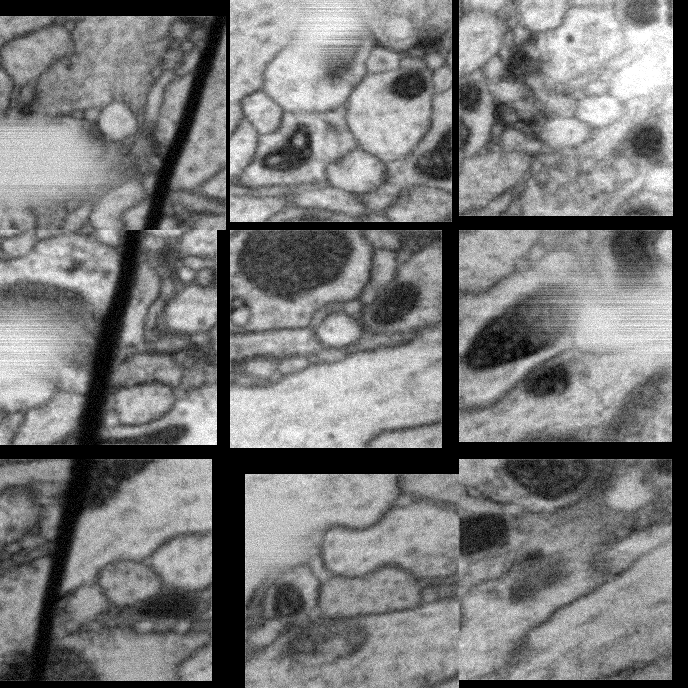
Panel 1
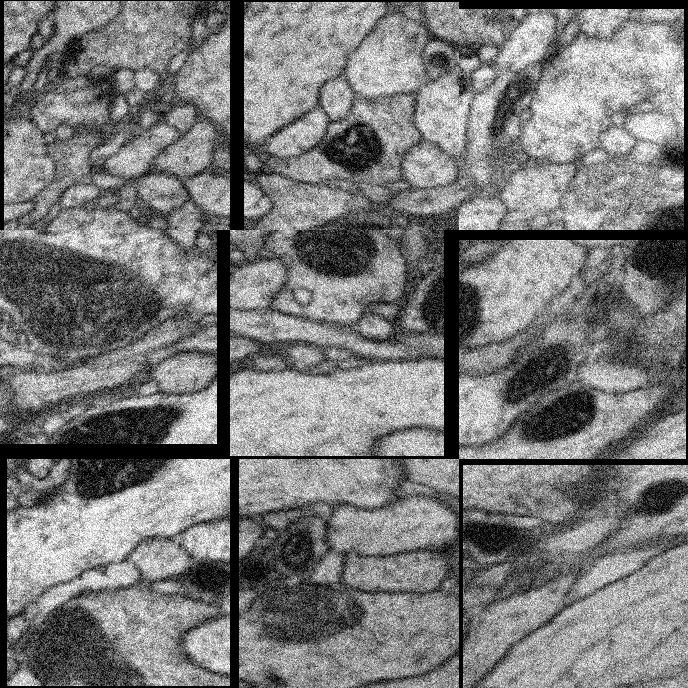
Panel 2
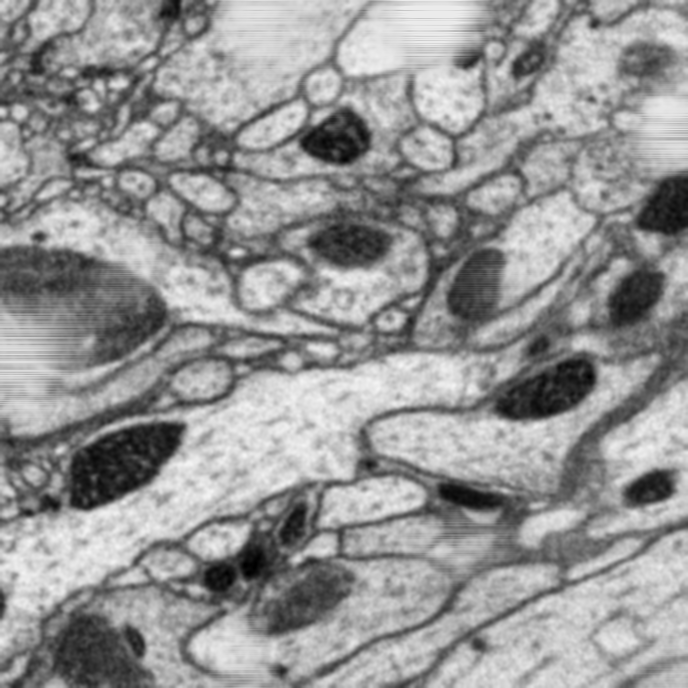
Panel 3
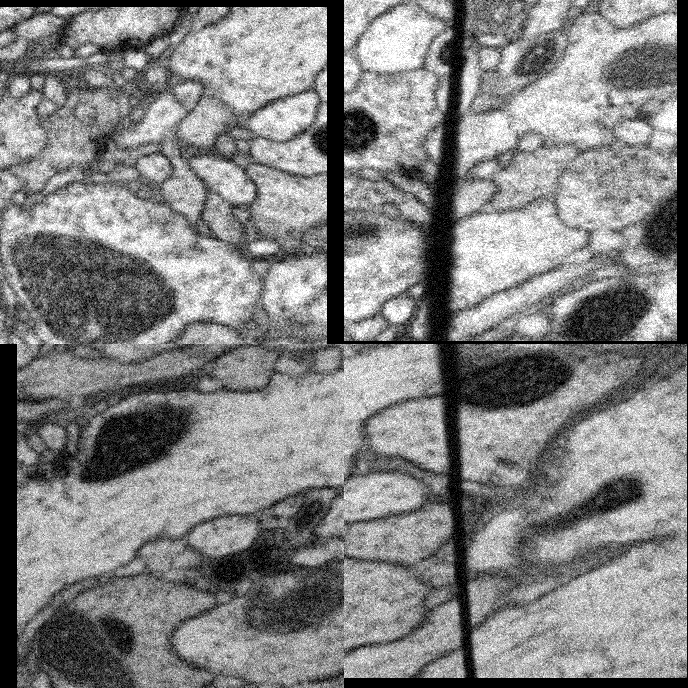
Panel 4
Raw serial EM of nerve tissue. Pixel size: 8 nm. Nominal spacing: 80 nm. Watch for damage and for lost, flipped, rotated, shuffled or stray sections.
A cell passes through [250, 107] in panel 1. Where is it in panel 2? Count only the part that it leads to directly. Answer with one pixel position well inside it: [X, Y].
[336, 98]

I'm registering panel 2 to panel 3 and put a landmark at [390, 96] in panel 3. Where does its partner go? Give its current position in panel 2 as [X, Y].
[404, 113]

